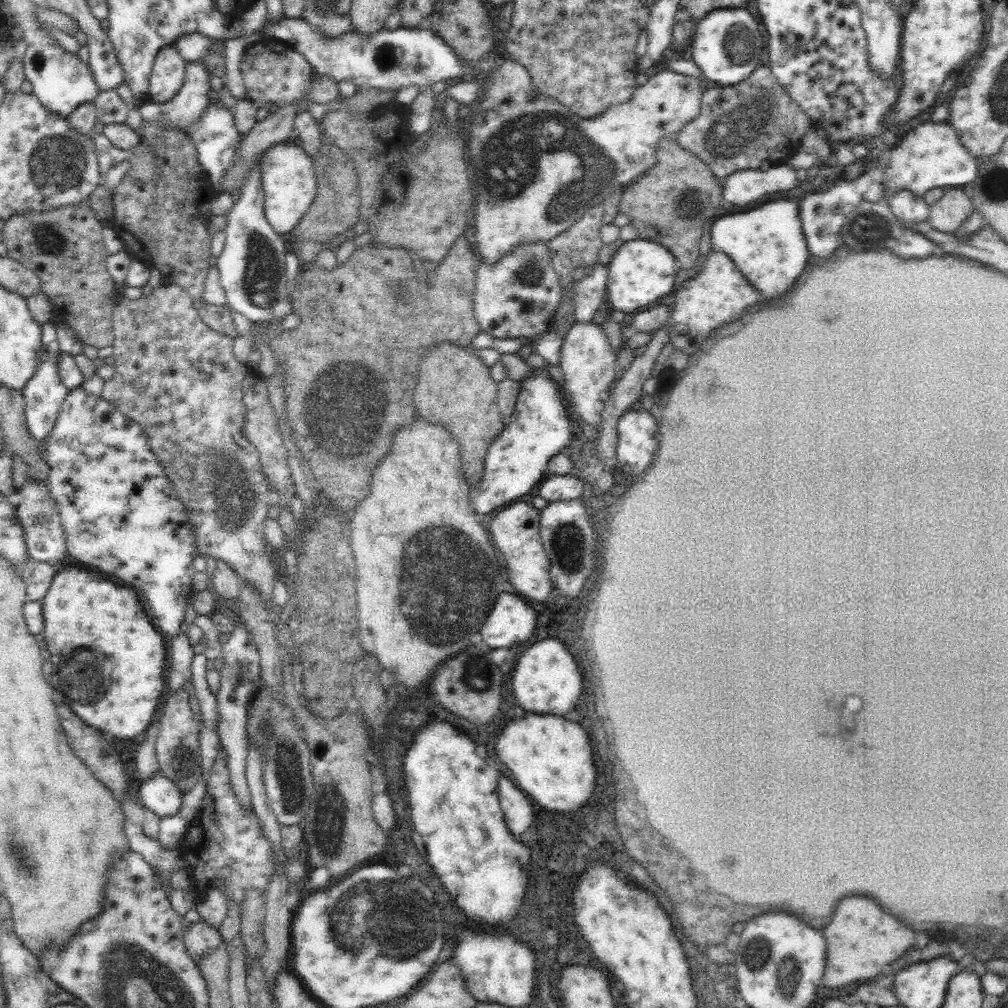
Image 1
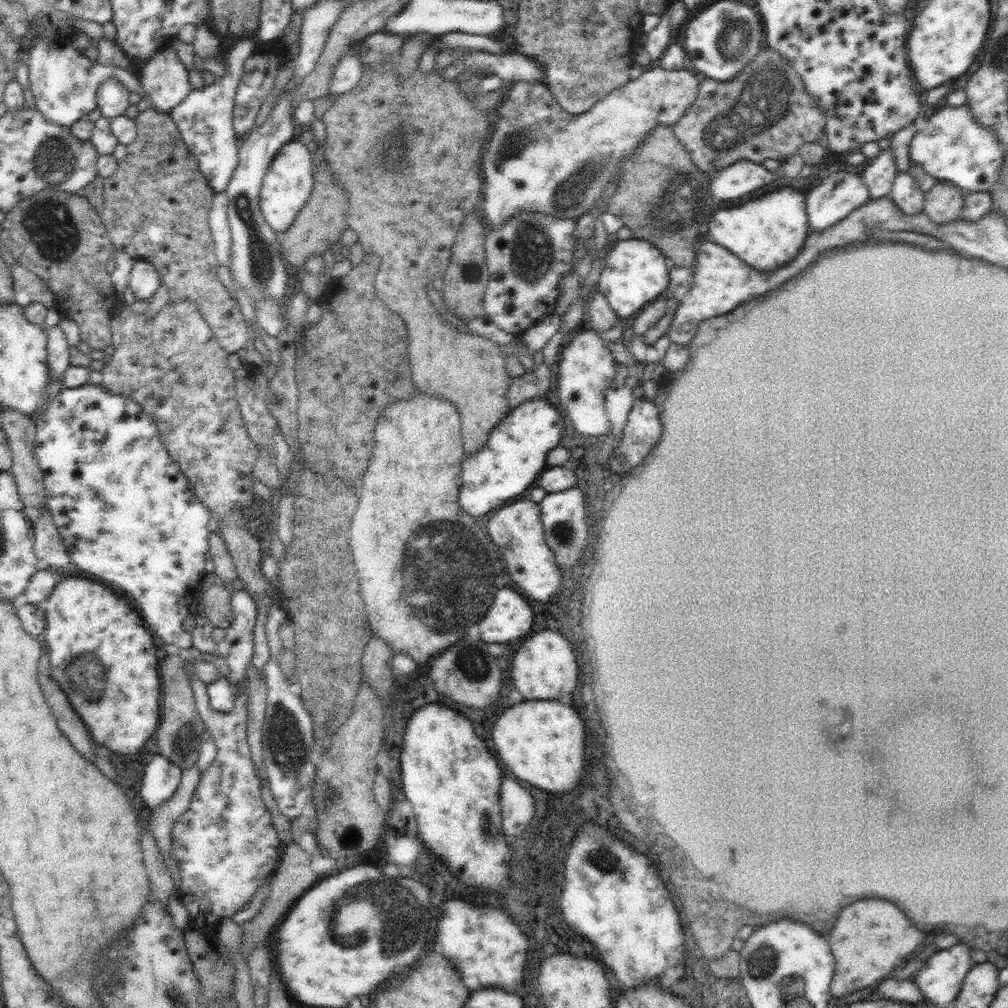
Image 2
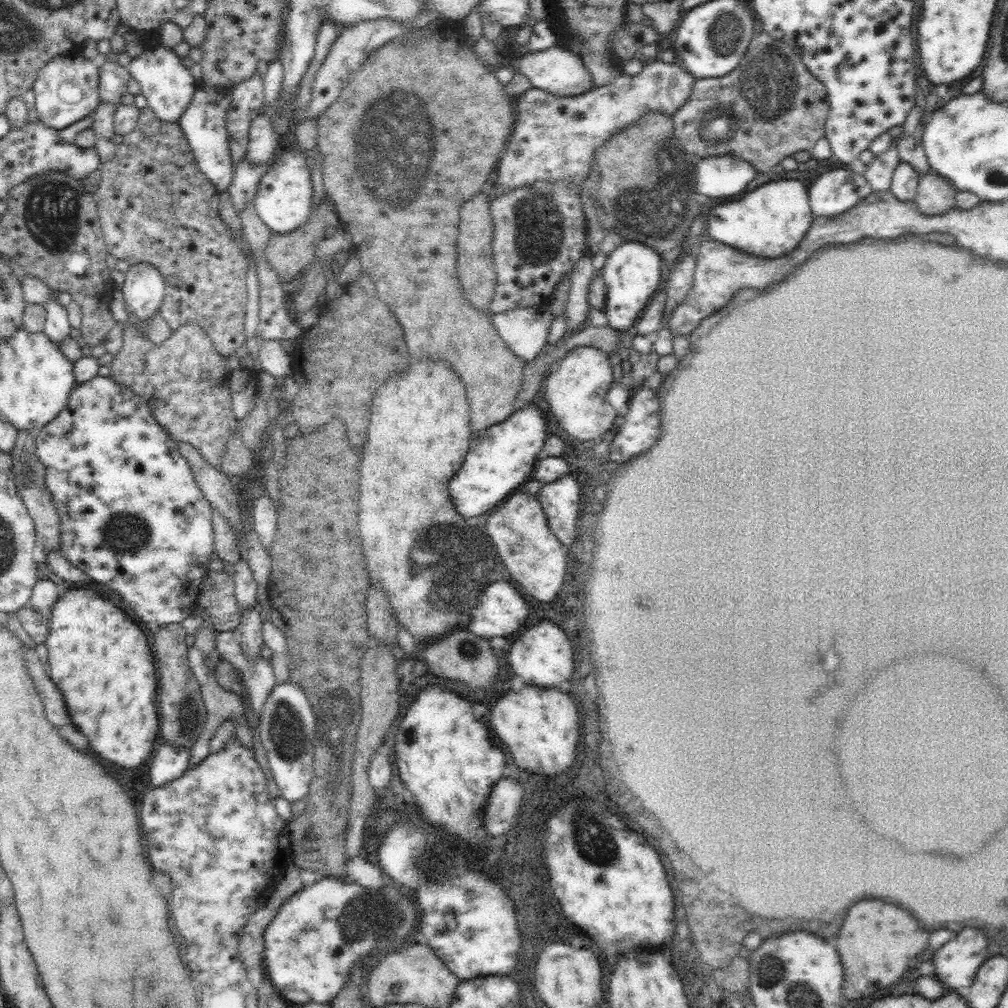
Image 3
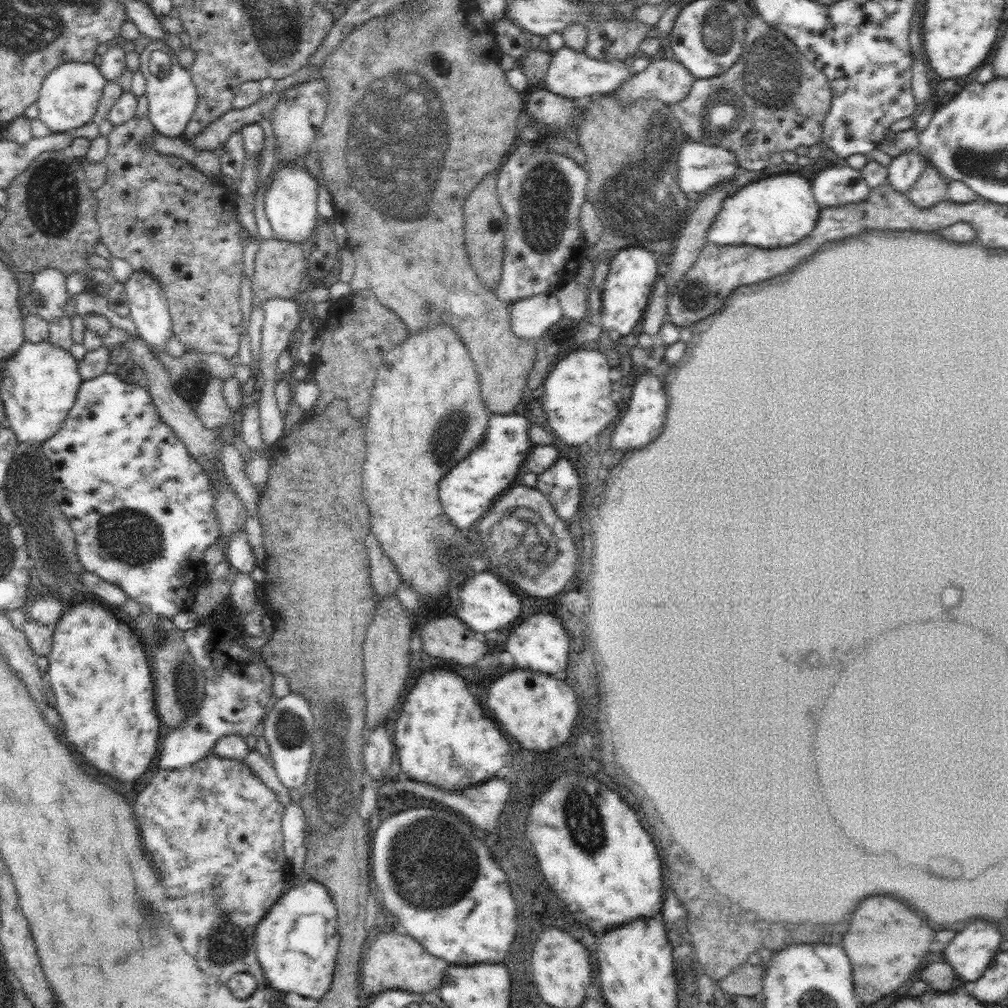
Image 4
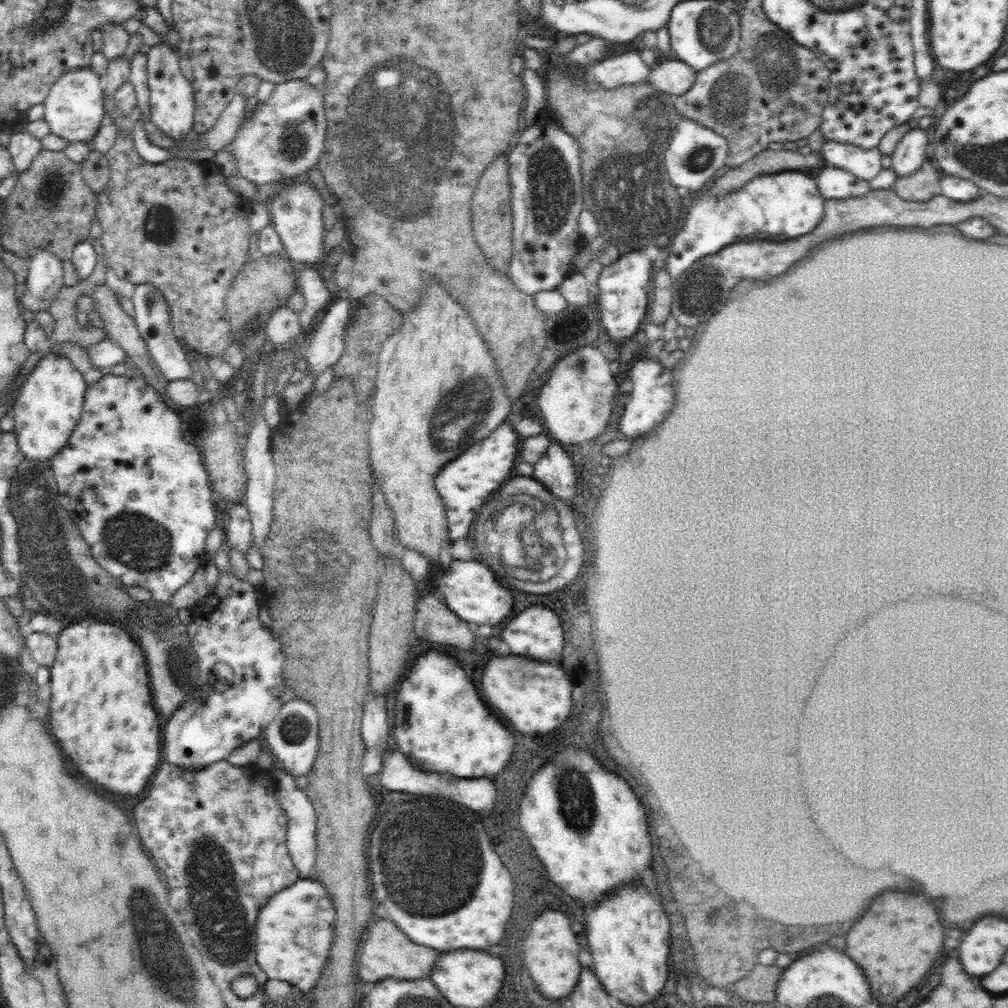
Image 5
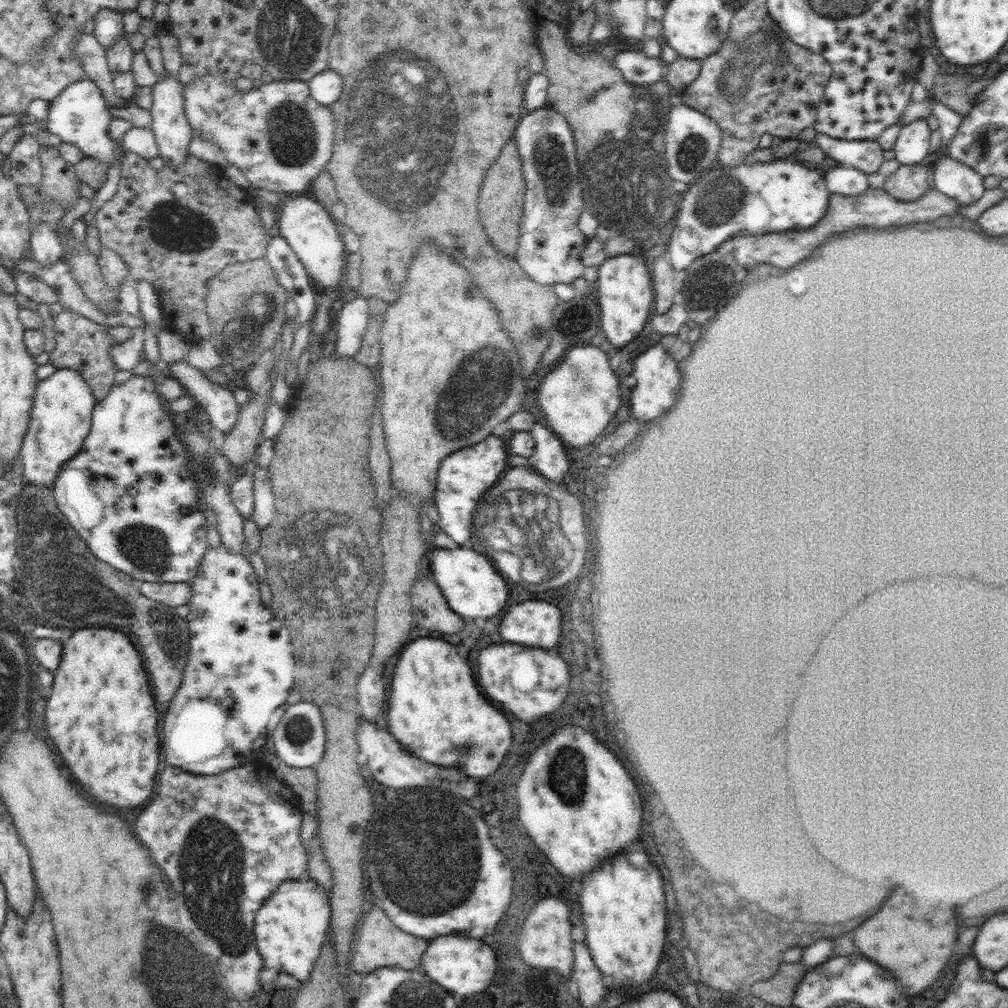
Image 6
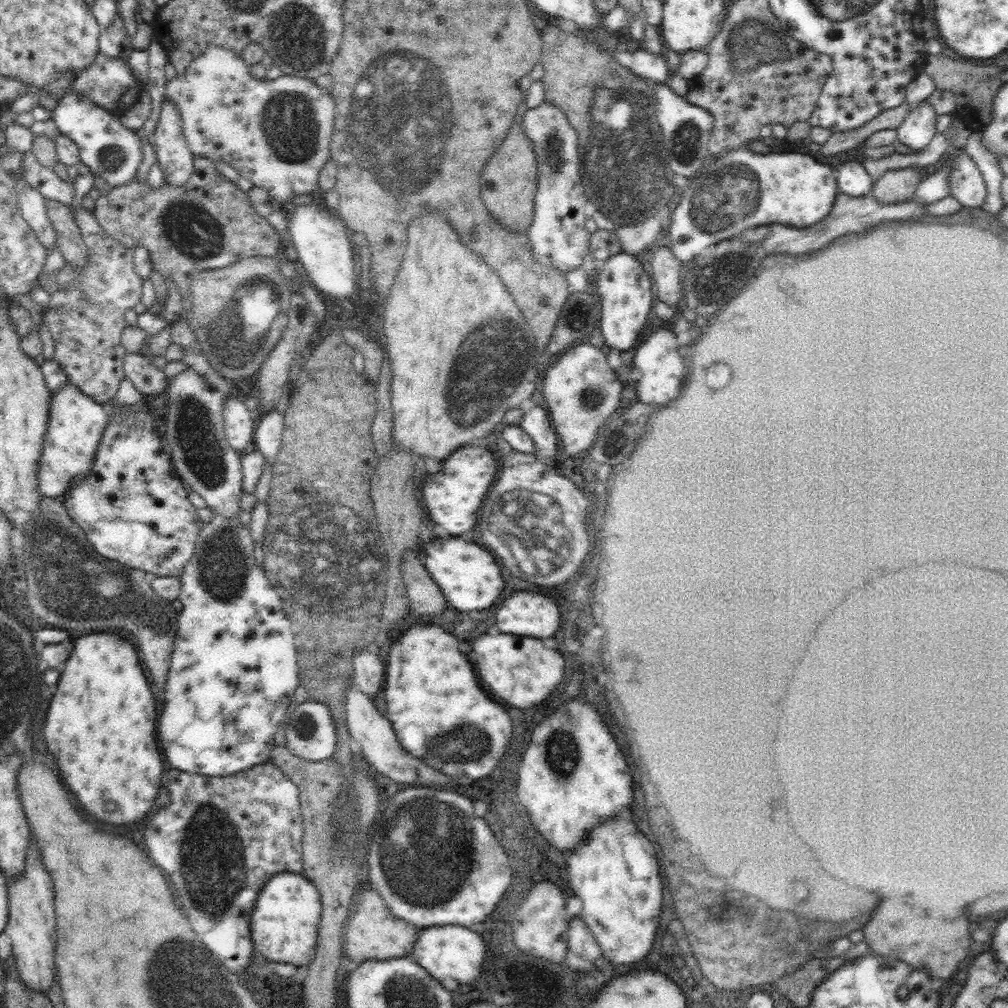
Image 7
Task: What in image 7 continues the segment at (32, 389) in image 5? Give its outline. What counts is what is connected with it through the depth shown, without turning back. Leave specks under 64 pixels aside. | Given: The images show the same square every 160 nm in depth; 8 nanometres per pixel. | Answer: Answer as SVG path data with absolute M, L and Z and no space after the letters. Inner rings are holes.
M70 381L52 393L48 428L45 430L37 468L40 492L44 497L58 499L68 492L68 487L76 477L89 474L102 433L110 422L110 416L105 405L97 403Z

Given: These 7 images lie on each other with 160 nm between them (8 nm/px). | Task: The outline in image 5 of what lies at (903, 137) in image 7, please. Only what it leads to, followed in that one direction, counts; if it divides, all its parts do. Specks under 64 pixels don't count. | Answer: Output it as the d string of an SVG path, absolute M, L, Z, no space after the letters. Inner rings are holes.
M910 129L890 155L891 167L897 176L912 176L920 170L926 160L931 158L930 150L926 130Z

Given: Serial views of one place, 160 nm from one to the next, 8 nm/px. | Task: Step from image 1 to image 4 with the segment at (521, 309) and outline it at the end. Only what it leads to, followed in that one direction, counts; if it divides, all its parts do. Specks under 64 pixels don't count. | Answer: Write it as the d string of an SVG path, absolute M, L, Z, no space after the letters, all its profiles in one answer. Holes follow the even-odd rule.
M519 141L504 160L504 163L498 169L497 174L497 193L500 201L500 206L505 212L507 227L504 235L504 252L503 252L503 263L502 263L502 278L499 286L497 287L498 299L500 301L514 302L519 299L526 300L528 298L534 298L536 295L546 295L556 292L560 284L569 282L570 279L574 278L577 273L577 269L588 250L588 243L582 237L580 228L580 217L581 208L584 205L585 194L587 193L587 180L589 179L589 173L587 173L576 161L568 156L559 154L552 149L548 149L546 146L537 146L535 141L525 142Z

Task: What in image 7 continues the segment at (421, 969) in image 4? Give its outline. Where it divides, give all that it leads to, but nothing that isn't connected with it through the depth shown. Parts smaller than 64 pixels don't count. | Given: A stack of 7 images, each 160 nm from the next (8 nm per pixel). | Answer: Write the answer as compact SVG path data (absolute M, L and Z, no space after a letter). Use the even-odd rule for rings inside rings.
M370 885L357 890L354 904L344 927L344 951L357 964L365 960L388 960L408 956L418 940L416 927L398 918L378 891Z

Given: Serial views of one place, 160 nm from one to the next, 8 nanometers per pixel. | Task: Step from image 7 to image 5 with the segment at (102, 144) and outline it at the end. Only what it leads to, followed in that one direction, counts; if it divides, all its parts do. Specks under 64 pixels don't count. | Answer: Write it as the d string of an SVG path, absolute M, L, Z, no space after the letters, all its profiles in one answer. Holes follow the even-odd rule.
M92 67L64 71L48 92L44 100L44 120L49 124L52 134L61 136L69 142L92 143L100 121L105 117L106 108L104 76L94 72Z

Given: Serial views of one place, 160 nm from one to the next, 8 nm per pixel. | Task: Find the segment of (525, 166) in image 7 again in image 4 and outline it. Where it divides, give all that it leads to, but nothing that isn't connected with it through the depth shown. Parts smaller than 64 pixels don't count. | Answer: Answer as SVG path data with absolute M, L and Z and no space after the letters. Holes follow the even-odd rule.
M496 169L488 173L467 196L463 206L465 247L470 264L488 289L497 289L502 278L504 235L507 227L506 215L500 206L497 193L497 174Z

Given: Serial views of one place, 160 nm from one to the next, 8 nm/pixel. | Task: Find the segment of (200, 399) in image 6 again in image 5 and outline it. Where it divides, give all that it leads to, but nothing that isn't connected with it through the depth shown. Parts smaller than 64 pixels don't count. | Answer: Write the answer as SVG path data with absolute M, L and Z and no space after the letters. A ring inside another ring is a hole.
M140 283L136 285L134 296L131 298L135 309L135 324L140 336L146 342L148 351L152 359L158 365L159 371L169 382L178 379L191 378L191 363L188 360L185 348L175 337L171 326L171 314L165 297L156 286L150 283Z

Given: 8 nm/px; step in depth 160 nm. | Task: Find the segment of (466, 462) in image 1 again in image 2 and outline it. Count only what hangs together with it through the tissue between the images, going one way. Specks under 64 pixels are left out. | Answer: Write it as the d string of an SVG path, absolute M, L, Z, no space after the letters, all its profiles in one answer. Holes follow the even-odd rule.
M383 62L375 68L367 67L363 72L364 78L352 92L339 95L335 103L323 114L323 123L326 126L327 137L321 142L323 156L329 162L333 175L343 184L349 196L349 208L346 212L347 226L353 229L358 236L358 241L366 253L376 253L381 258L378 272L375 274L375 292L380 300L384 301L390 311L402 317L408 329L408 352L411 361L411 377L417 386L417 391L424 394L433 394L437 398L447 398L460 413L461 430L463 433L463 447L465 454L481 452L488 442L491 430L510 412L508 406L507 392L511 377L506 373L506 357L502 355L500 346L492 340L477 335L468 335L452 327L449 322L443 320L442 316L436 311L433 303L428 297L426 287L432 286L437 277L443 277L445 270L451 261L451 252L455 243L456 233L462 226L463 220L468 214L475 212L482 197L483 179L480 169L480 158L486 147L487 140L491 137L493 129L493 113L490 110L482 110L474 107L474 99L480 90L476 90L475 96L466 97L462 93L460 83L456 80L449 81L442 75L441 70L435 70L434 74L417 73L409 78L399 76L398 63Z

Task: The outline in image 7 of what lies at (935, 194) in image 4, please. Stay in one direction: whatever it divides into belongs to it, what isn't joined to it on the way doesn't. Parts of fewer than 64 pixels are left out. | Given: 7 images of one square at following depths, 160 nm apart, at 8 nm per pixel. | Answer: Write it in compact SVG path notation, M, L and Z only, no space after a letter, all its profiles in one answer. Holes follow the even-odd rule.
M908 167L905 169L888 170L880 180L873 183L870 190L881 203L901 203L913 198L924 171Z

